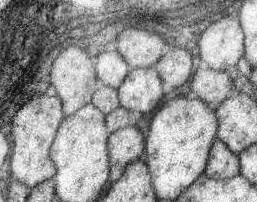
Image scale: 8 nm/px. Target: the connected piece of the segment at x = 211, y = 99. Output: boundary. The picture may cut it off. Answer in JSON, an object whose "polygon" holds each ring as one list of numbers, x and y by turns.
{"polygon":[[200,67,190,81,190,91,196,95,196,99,204,101,210,107,220,105,222,101,226,101,226,93,230,91,228,71,220,73]]}

